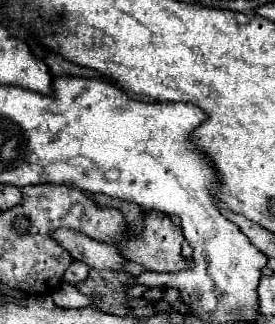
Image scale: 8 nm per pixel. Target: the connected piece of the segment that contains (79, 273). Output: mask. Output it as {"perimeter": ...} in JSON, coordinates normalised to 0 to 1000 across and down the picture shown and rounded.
{"perimeter":[[[265,806],[258,818],[251,818],[251,830],[244,830],[244,843],[236,843],[236,867],[244,873],[258,873],[258,880],[280,880],[280,873],[302,873],[309,861],[316,861],[316,849],[324,849],[324,830],[316,830],[316,818],[302,818],[302,812],[287,812],[287,806]]]}

